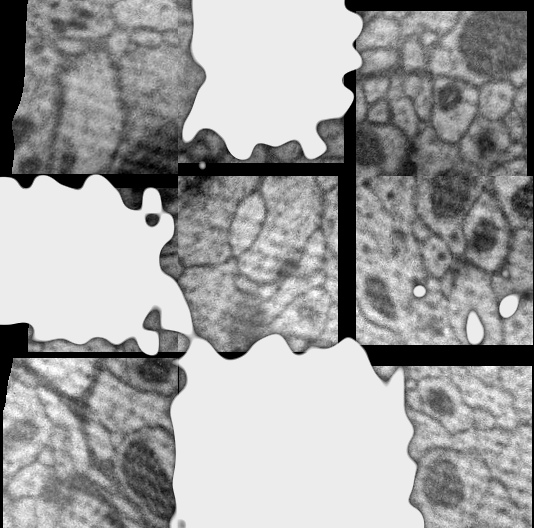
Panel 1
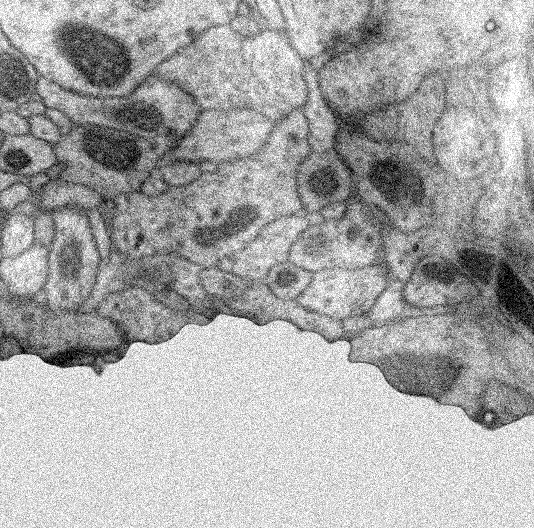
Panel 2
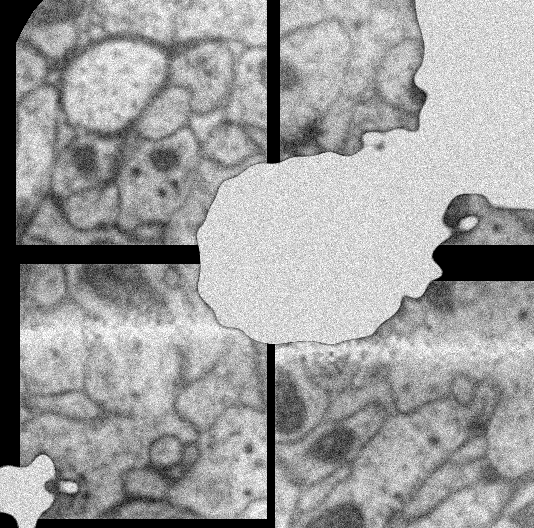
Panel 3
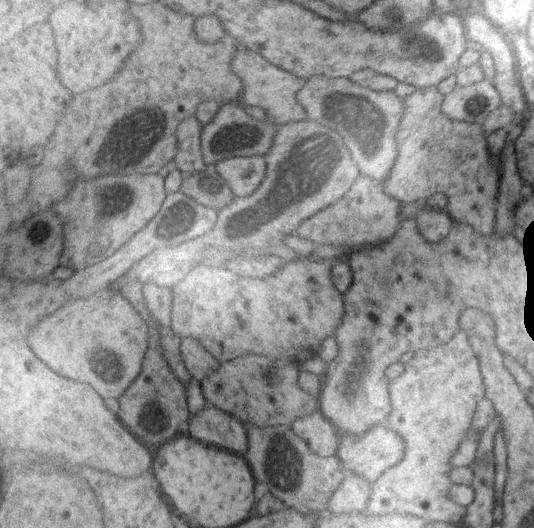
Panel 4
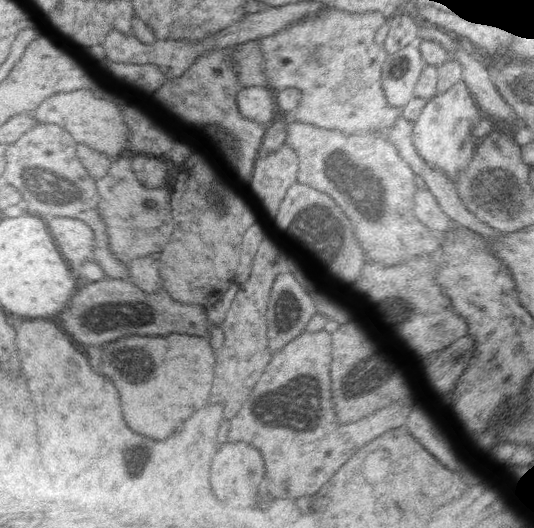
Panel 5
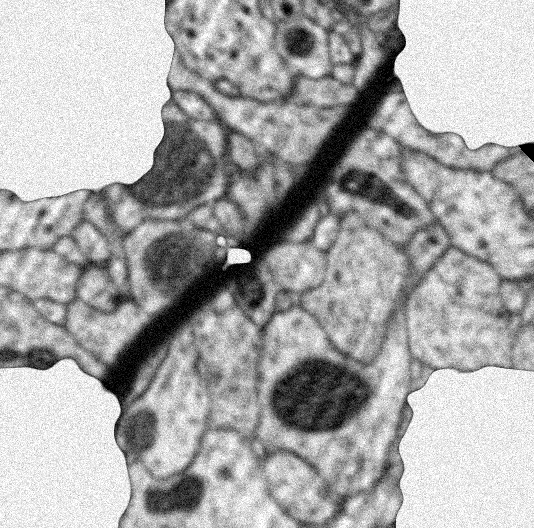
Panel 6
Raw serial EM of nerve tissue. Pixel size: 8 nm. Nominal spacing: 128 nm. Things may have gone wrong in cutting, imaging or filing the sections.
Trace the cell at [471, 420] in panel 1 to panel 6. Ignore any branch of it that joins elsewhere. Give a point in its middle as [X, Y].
[289, 265]

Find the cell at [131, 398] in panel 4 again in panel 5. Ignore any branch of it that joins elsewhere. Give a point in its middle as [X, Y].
[113, 307]

